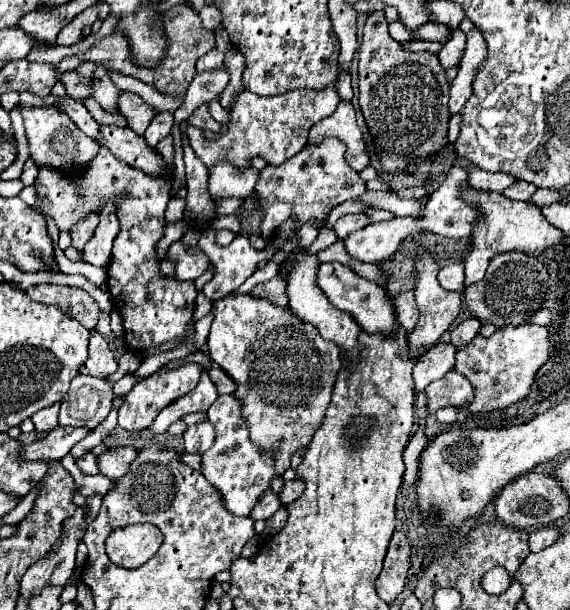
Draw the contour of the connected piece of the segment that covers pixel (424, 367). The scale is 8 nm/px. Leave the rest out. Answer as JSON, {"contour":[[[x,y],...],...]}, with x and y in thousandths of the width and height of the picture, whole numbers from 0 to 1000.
{"contour":[[[770,562],[742,589],[732,592],[725,605],[728,644],[739,644],[756,625],[777,618],[798,598],[798,569],[791,562]]]}

